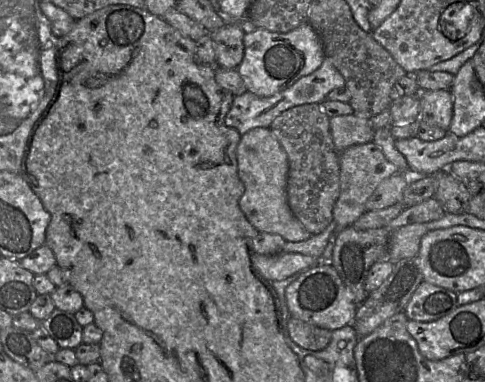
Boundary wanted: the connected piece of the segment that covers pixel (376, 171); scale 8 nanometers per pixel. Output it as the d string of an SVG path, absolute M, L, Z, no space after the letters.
M373 141L348 147L339 153L340 192L333 207L335 234L351 226L365 211L366 202L377 186L386 178L399 172Z

